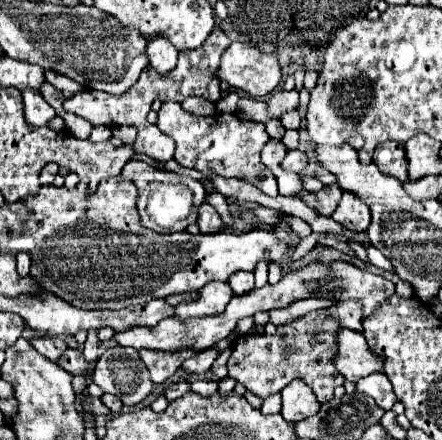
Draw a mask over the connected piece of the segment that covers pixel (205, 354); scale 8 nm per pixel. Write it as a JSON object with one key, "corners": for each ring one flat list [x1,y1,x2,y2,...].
{"corners":[[204,349,204,351,198,351,196,355,192,355,184,365,182,369,188,371,188,373,204,373,212,367,214,359,218,357,218,351,216,349]]}

